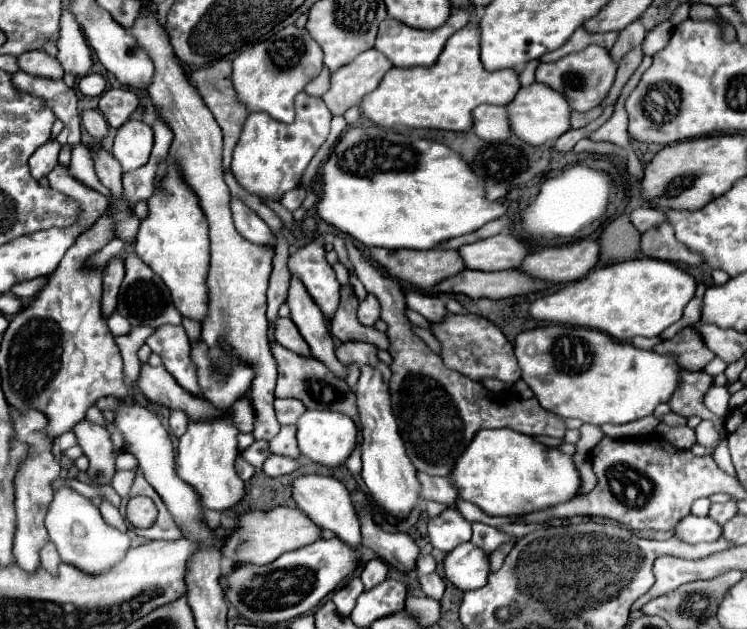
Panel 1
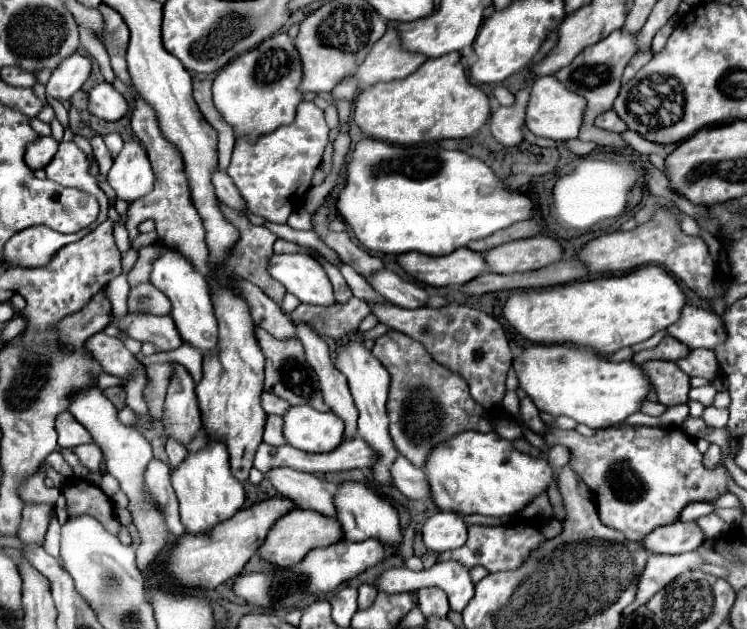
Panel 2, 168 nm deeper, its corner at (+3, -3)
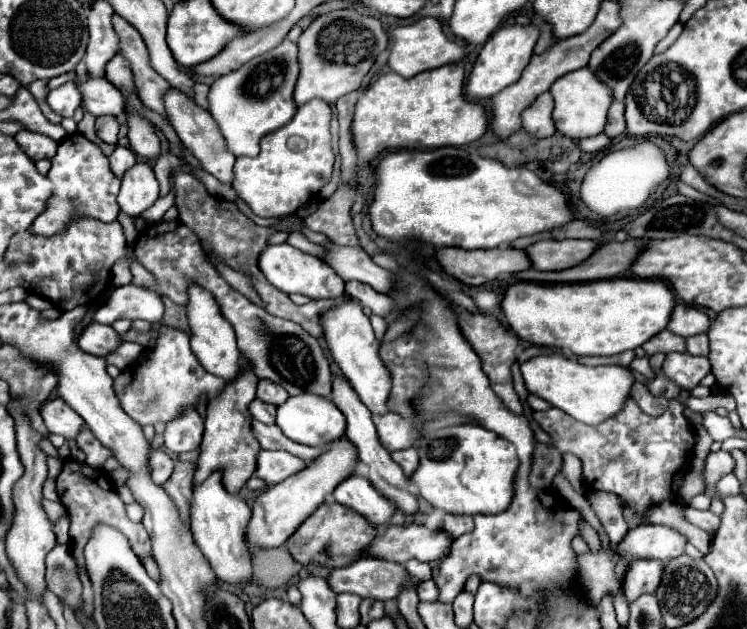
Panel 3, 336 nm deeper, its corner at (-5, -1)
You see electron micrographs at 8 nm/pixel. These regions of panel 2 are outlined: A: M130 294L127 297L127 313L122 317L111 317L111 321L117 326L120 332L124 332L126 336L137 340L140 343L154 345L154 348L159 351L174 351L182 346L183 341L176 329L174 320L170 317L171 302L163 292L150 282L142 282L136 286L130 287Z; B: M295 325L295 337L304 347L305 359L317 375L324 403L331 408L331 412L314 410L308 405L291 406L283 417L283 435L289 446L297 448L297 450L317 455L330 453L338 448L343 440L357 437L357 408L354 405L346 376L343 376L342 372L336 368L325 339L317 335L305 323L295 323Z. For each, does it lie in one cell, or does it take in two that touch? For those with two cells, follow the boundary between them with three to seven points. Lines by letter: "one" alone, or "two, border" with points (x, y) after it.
A: two, border (127, 313), (140, 312), (143, 314), (167, 315)
B: two, border (331, 411), (342, 420), (345, 426), (343, 434), (345, 438)

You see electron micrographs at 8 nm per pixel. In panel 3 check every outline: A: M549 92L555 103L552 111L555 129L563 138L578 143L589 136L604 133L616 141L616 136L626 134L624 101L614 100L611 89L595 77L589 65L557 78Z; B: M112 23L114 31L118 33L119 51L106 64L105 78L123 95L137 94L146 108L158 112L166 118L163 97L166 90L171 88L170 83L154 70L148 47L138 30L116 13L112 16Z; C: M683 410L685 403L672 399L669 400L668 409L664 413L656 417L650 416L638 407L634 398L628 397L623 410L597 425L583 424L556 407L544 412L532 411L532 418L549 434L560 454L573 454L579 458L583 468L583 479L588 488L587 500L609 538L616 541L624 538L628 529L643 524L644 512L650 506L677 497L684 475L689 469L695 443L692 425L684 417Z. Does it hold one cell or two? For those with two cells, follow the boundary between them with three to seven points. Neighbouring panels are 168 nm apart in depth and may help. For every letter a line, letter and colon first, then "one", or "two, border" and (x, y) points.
A: two, border (615, 101), (607, 109), (603, 132)
B: two, border (119, 50), (130, 66), (137, 93)
C: two, border (588, 490), (615, 493), (622, 500), (624, 516), (629, 528)

